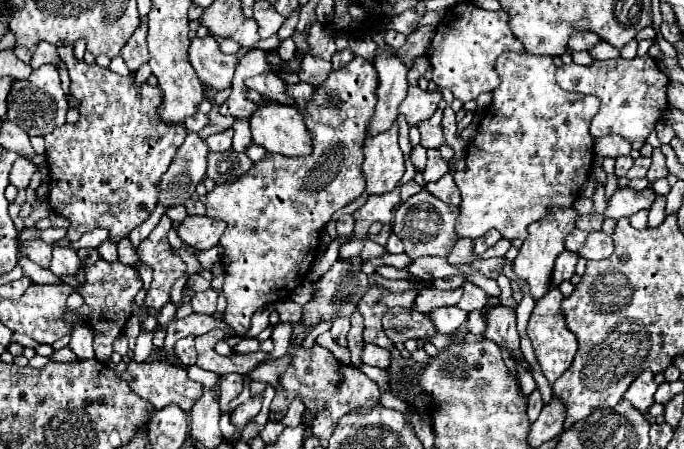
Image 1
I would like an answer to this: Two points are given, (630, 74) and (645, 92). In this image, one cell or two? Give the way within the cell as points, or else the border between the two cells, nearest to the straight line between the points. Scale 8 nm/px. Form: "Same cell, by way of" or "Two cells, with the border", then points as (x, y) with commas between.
Same cell, by way of (634, 85)

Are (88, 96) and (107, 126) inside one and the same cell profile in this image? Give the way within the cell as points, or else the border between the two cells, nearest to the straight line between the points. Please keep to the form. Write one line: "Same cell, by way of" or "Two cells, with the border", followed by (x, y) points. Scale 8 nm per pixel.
Same cell, by way of (94, 120)

